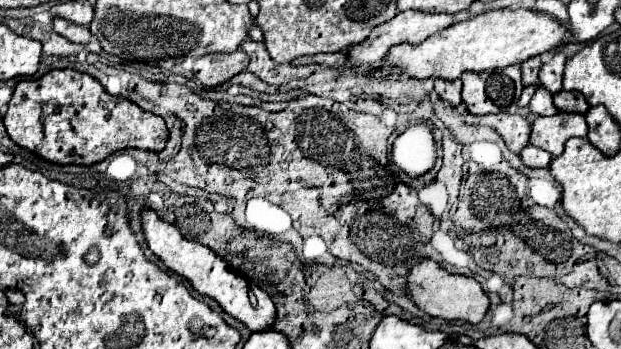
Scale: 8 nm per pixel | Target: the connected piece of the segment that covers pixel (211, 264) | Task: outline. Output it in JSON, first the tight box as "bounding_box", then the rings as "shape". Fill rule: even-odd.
{"bounding_box":[141,210,277,332],"shape":[[[143,210],[141,214],[143,214],[143,234],[145,234],[145,240],[147,240],[149,248],[151,248],[151,252],[157,254],[165,262],[165,266],[169,270],[173,270],[179,276],[187,278],[197,292],[217,300],[219,306],[227,314],[231,314],[233,318],[241,320],[251,332],[273,330],[273,322],[277,320],[277,310],[275,310],[275,304],[273,304],[269,294],[265,294],[259,286],[253,288],[251,282],[247,282],[239,272],[235,272],[209,246],[203,246],[199,242],[183,238],[177,226],[161,220],[153,210]],[[251,292],[255,292],[253,298],[251,298]]]}

